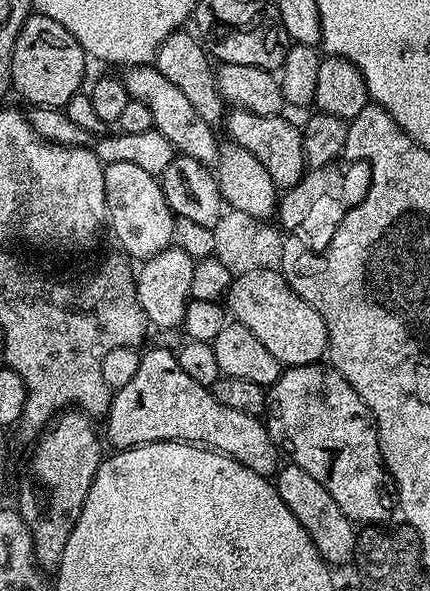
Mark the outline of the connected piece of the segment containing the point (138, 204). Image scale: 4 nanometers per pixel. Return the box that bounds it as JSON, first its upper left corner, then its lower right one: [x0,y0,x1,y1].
[104,161,175,261]

